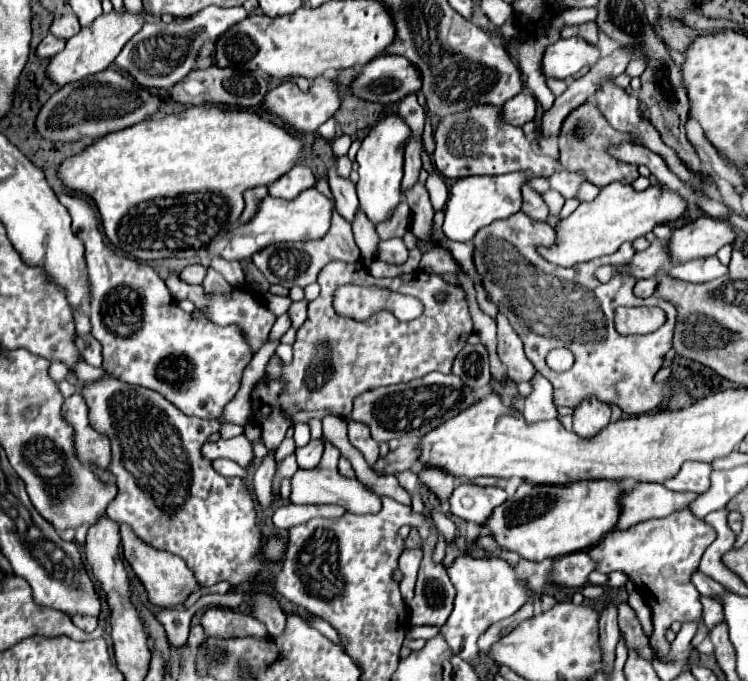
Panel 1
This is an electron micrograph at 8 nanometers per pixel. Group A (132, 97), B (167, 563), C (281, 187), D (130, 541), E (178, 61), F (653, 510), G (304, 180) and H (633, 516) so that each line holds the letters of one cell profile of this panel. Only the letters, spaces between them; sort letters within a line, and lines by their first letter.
A
B D
C G
E
F H

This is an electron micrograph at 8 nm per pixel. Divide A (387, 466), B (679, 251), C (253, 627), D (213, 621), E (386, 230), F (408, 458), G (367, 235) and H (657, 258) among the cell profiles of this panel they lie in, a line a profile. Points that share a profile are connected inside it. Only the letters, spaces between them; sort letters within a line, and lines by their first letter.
A F
B
C D
E
G
H

